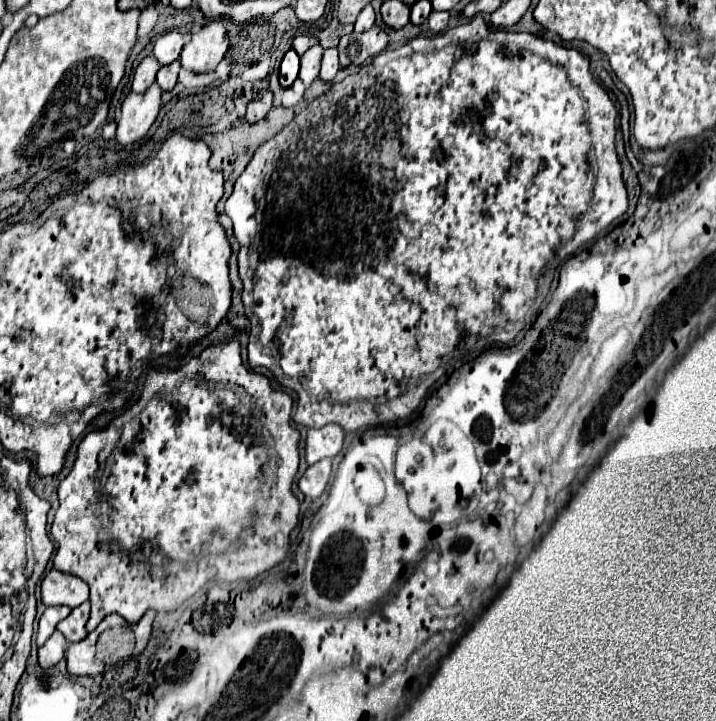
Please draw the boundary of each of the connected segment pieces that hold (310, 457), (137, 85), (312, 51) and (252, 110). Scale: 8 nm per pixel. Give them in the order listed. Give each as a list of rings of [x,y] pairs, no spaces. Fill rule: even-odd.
[[[336,423],[320,429],[308,429],[306,463],[314,465],[324,457],[334,457],[342,449],[344,437],[346,437],[346,431]]]
[[[146,57],[146,59],[138,65],[138,69],[136,69],[136,73],[134,73],[132,91],[134,91],[134,93],[144,93],[144,91],[156,81],[158,69],[160,69],[158,59],[156,59],[156,57]]]
[[[314,45],[314,47],[310,47],[310,49],[300,57],[300,79],[304,81],[306,87],[310,87],[314,79],[318,79],[322,51],[324,51],[324,49],[322,49],[320,45]]]
[[[264,93],[260,99],[250,101],[248,103],[248,111],[246,111],[246,121],[248,123],[258,123],[260,119],[266,117],[266,113],[272,109],[272,93]]]

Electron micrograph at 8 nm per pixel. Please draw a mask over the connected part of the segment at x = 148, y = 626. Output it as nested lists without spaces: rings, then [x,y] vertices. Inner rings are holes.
[[[148,611],[138,623],[130,625],[132,631],[134,631],[134,635],[136,635],[136,649],[138,649],[138,655],[146,649],[146,645],[148,645],[148,641],[150,641],[154,617],[156,617],[156,613],[154,613],[154,611]]]

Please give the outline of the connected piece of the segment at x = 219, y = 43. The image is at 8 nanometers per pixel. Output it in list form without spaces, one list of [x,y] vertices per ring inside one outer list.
[[[220,21],[204,25],[198,33],[192,33],[190,43],[180,53],[180,63],[192,73],[208,73],[218,67],[228,49],[228,35]]]

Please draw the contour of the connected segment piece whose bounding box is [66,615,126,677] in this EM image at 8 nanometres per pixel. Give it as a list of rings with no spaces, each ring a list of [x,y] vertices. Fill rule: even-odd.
[[[108,615],[104,620],[92,631],[88,633],[86,639],[68,645],[66,649],[66,661],[68,661],[68,673],[74,677],[94,677],[102,671],[106,671],[104,665],[94,661],[94,643],[107,627],[116,627],[116,625],[126,625],[126,621],[120,615]]]

